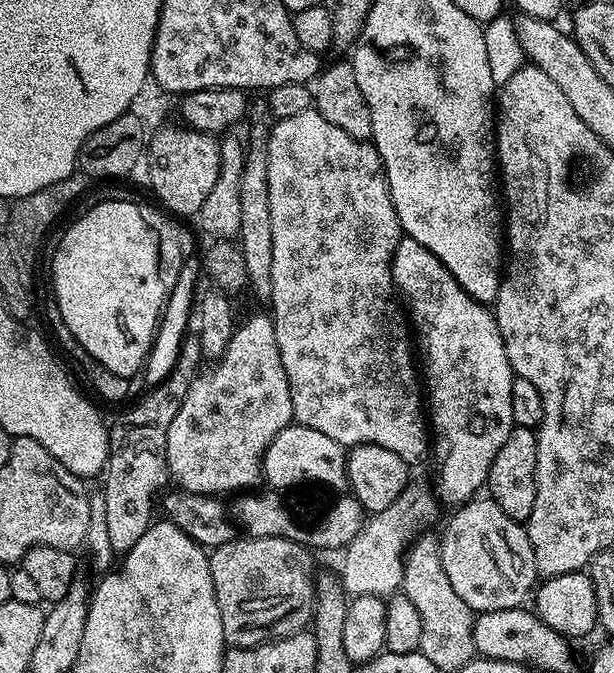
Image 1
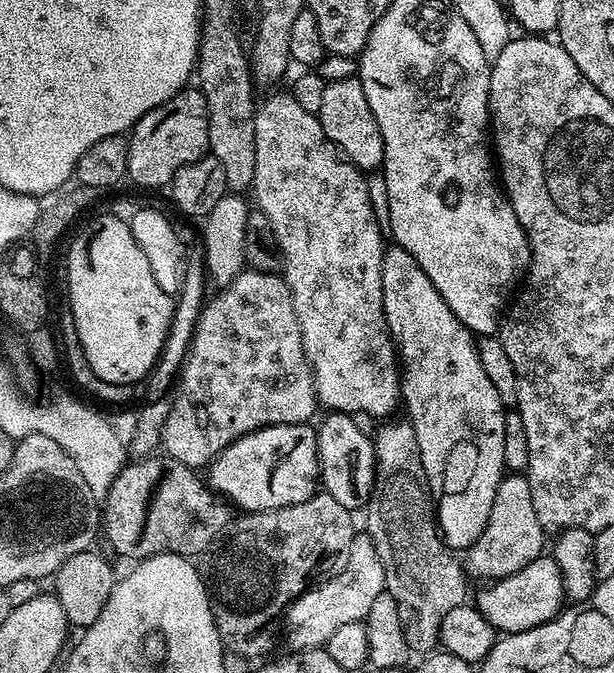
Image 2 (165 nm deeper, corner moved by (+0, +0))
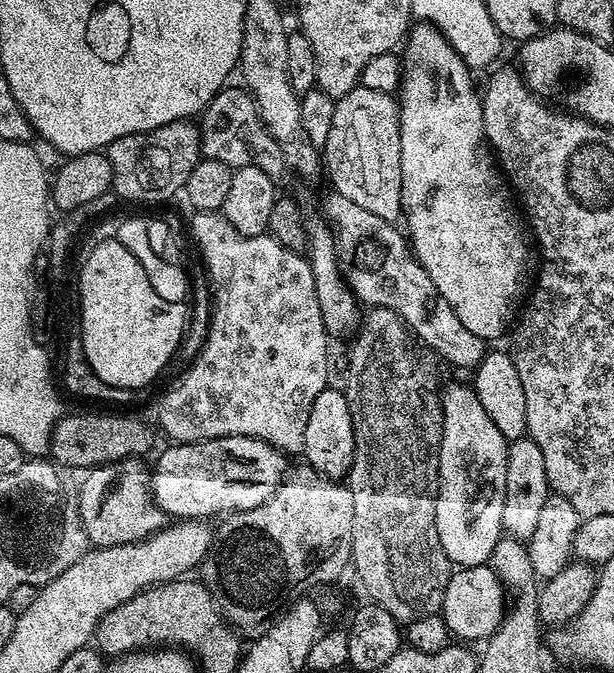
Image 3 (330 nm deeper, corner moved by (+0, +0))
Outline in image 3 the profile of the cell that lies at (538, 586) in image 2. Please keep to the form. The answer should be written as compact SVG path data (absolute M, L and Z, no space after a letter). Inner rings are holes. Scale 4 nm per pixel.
M479 564L469 568L457 567L452 573L450 582L446 582L446 594L442 598L439 615L444 617L444 624L457 641L487 641L500 629L506 611L506 593L500 583L498 574L488 564Z

